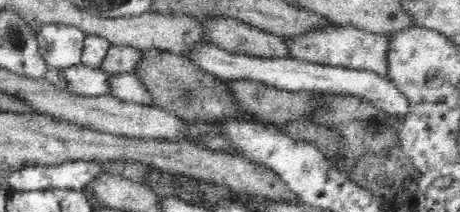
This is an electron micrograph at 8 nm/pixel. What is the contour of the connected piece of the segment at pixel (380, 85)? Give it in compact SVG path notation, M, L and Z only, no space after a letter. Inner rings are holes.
M200 42L194 50L190 50L188 58L192 59L200 69L213 74L220 80L252 80L263 82L278 89L294 91L316 91L317 93L350 94L370 100L378 109L388 114L398 115L403 122L409 111L409 102L394 83L382 78L371 70L352 70L339 66L324 66L295 59L286 58L258 58L242 53L232 53L218 47L214 43Z

